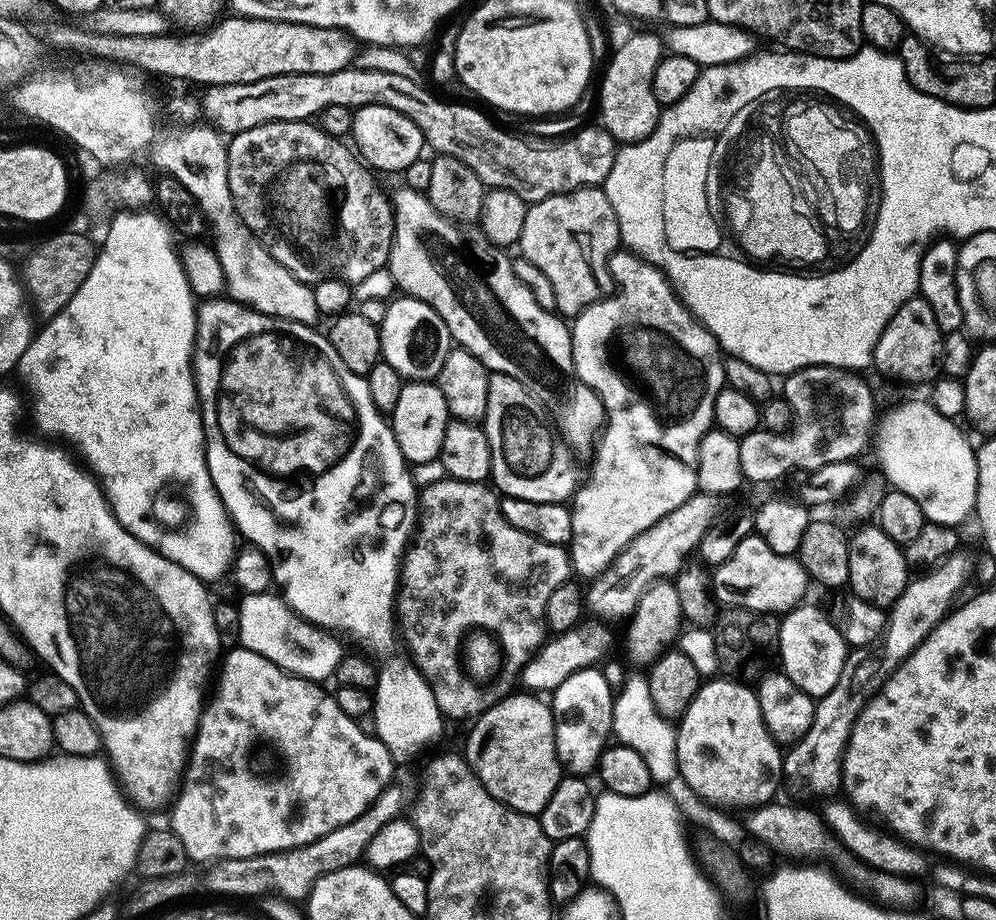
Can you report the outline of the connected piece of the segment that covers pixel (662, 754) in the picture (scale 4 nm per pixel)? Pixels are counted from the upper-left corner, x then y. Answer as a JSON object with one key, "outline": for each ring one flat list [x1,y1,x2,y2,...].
{"outline":[[643,675,630,677,618,688,612,702,612,736,619,743,630,746,630,750,638,750,638,754,642,754,646,767,650,770,653,785,656,786,664,786,660,784,668,784,672,779,675,781,680,770,675,735,644,736,644,727,660,728,665,727,665,724,664,717,658,714,658,710,654,710,654,698,650,698,650,686]]}

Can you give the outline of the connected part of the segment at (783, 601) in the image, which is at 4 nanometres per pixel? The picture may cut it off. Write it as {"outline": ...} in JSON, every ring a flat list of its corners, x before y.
{"outline":[[755,534,742,538,738,550,734,550,734,554,726,558,726,562,715,565,711,578,712,594,721,605,730,608,749,608,755,612,769,614,785,614,791,611,805,599,803,596,807,594,808,584,810,585,808,572,800,565,796,556,774,554,774,550,770,550,770,546,766,546,766,542,762,542,762,538]]}

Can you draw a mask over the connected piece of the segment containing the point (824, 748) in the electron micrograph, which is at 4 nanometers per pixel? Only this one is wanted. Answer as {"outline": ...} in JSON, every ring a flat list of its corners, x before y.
{"outline":[[957,550,945,560,935,565,925,576,909,579,907,586,902,590,900,597,892,603,888,612,888,626,884,630,882,643,879,645,880,657,875,656,875,651,867,648,852,648,845,658,844,668,834,688,828,694,816,700,814,710,814,722,810,722,810,730,797,744,791,745,784,756,784,779,783,783,796,796,824,796,832,798,841,791,842,781,840,779,840,764,844,760,844,748,848,744,848,736,852,733,852,726,856,721,856,715,864,709,865,704,879,692,884,681,891,676,902,660,919,646,933,630,940,625,941,620,948,615,953,607,956,595,964,588,964,583,972,576,972,560,963,556,963,551]]}

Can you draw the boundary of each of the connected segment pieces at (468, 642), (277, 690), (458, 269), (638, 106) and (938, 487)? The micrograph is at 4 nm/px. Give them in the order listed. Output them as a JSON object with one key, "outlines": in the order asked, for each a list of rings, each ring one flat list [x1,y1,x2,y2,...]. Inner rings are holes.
{"outlines":[[[451,478,436,480,428,484,418,492,418,508,420,504,420,525,414,528,414,535,407,545,402,557,402,563,398,568,398,587,396,590,396,606,394,620,398,625,398,632,404,635,404,644,408,647,407,655,416,669,428,679,432,693,436,696,436,705,441,713,449,721,468,720,481,716,490,706,494,706,505,696,513,695,517,687,521,672,524,671,528,661,540,651,545,643,547,602,554,590,570,580,573,575,570,552,563,544,551,544,542,542,522,530,518,526,510,526,500,509,501,497,487,483,475,484,474,482,462,482]],[[239,646,223,653,218,676,219,672,220,681,216,684,216,693,213,696,211,693,201,715,200,725,197,726,195,737,190,745,190,755,184,769,182,783,170,808,172,811,170,831,182,842,189,861,219,862,238,858,254,858,255,856,265,856,268,852,285,852,291,848,306,846,310,842,330,834,330,830,338,830,338,826,346,826,346,822,354,822,354,818,358,818,358,814,366,811,378,798,378,794,382,794,384,789,393,783,394,761,386,746,382,746,379,735,372,733,371,736,370,733,363,732,357,721,342,714,335,695,324,689,327,687,321,686,315,680,307,680,301,676,284,672,278,666,274,666,274,662,270,662,270,658,262,658,262,654,254,654,254,650,246,650]],[[405,186,398,188,390,196,394,209,394,227,392,249,386,265,397,289,403,295,413,296,415,300,426,302,426,306,433,308,442,322,446,322,453,341,459,347,470,350,470,354,474,354,478,362,488,367,489,373,506,374,522,382,522,386,526,386,526,390,535,399,537,396,544,403,543,411,550,420,552,415,551,423,573,457,591,457,606,423,604,404,590,386,572,375,576,367,572,357,572,333,569,325,556,312,548,312,538,306,538,302,534,302,534,294,530,294,530,290,526,290,526,286,518,282,518,274,514,274,512,260,505,249,492,244,475,227,461,226,454,220,440,216,425,193,415,192],[560,372,568,372,568,376,560,377]],[[640,32,620,44,620,49,611,53,604,72,604,81,598,89,598,107,600,120,607,132,621,145,636,144,644,140,656,128,660,121,662,106,654,98,652,79,658,62,665,55,666,48,661,37]],[[927,399,908,400,883,416,874,428,876,460,883,479,895,491,910,494,922,506,925,521,960,526,973,515,976,506,978,466,974,444,964,437,956,420,938,414]]]}

